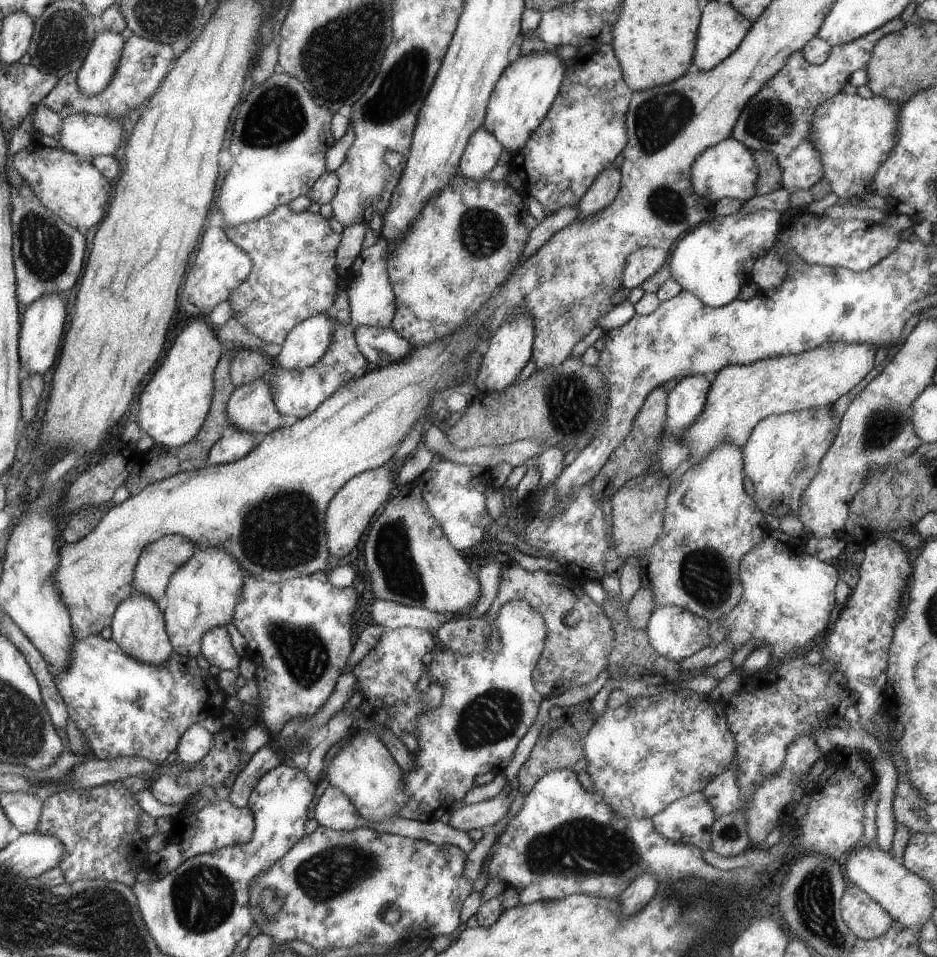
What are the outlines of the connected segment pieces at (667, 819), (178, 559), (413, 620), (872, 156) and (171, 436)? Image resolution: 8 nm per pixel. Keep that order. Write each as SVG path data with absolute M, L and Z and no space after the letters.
M702 793L675 800L651 819L665 839L691 844L701 851L713 848L711 828L717 816Z
M179 534L166 535L159 538L155 543L147 544L140 553L139 562L135 566L134 590L152 597L160 605L161 609L165 609L167 605L165 590L171 576L183 564L189 562L194 550L197 550L197 548L194 548L192 541L188 537L180 536Z
M376 599L370 608L374 624L382 624L386 629L410 627L426 632L436 632L444 623L470 615L478 602L471 604L454 615L439 613L424 607L411 607L392 601Z
M838 93L825 100L813 116L811 137L820 153L824 176L842 201L873 192L873 178L897 143L900 105L883 96L864 98Z
M192 319L170 346L164 364L160 364L152 380L144 386L144 392L140 392L138 424L155 444L179 447L202 430L214 392L214 366L218 366L222 356L222 344L216 335L204 319Z

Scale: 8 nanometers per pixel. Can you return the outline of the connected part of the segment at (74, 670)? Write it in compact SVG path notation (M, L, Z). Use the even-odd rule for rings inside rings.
M101 635L75 639L72 645L71 660L69 661L68 668L58 677L55 676L55 683L66 703L69 718L77 722L79 729L85 734L85 739L91 744L91 750L96 758L110 760L118 757L138 757L149 760L156 765L166 762L166 758L178 748L179 740L187 732L188 728L208 718L208 716L221 717L226 712L225 703L228 699L223 694L222 689L218 687L217 678L212 677L207 669L198 667L195 658L180 656L174 652L171 658L167 660L167 663L161 665L145 663L133 657L131 653L127 653L123 648L120 648L116 641L112 639L106 640Z

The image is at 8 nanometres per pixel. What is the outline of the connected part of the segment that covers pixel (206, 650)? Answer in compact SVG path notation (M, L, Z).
M226 626L213 628L203 636L201 653L211 665L216 665L221 670L234 670L240 662L240 656L236 654L226 632Z

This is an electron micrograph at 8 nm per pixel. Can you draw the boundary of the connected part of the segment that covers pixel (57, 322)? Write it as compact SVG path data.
M62 294L44 295L30 306L25 307L23 330L20 331L20 356L26 374L40 373L44 376L48 372L48 368L54 366L58 348L60 348L60 340L64 334L64 322L66 322L66 300Z

